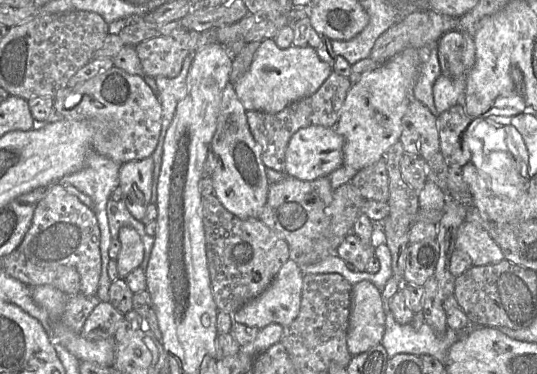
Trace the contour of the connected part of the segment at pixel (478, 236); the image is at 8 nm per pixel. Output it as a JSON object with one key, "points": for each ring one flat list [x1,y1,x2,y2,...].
{"points":[[464,221,455,236,455,249,466,253,473,266,495,264,504,259,500,247,478,225]]}

